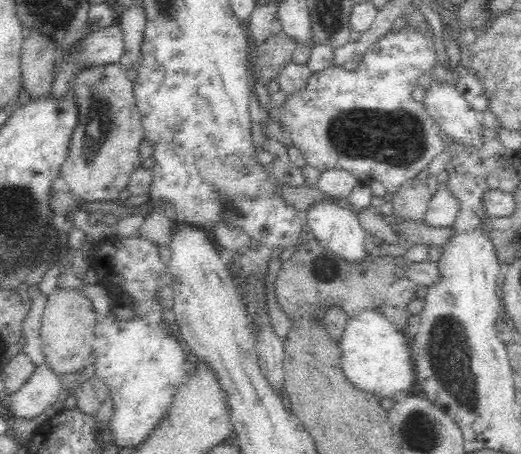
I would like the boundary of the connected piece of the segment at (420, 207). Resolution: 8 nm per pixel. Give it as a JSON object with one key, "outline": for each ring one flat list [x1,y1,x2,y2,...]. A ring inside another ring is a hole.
{"outline":[[416,178,410,180,392,199,393,214,400,218,422,222,423,213,428,209,432,198,426,184,422,184]]}

